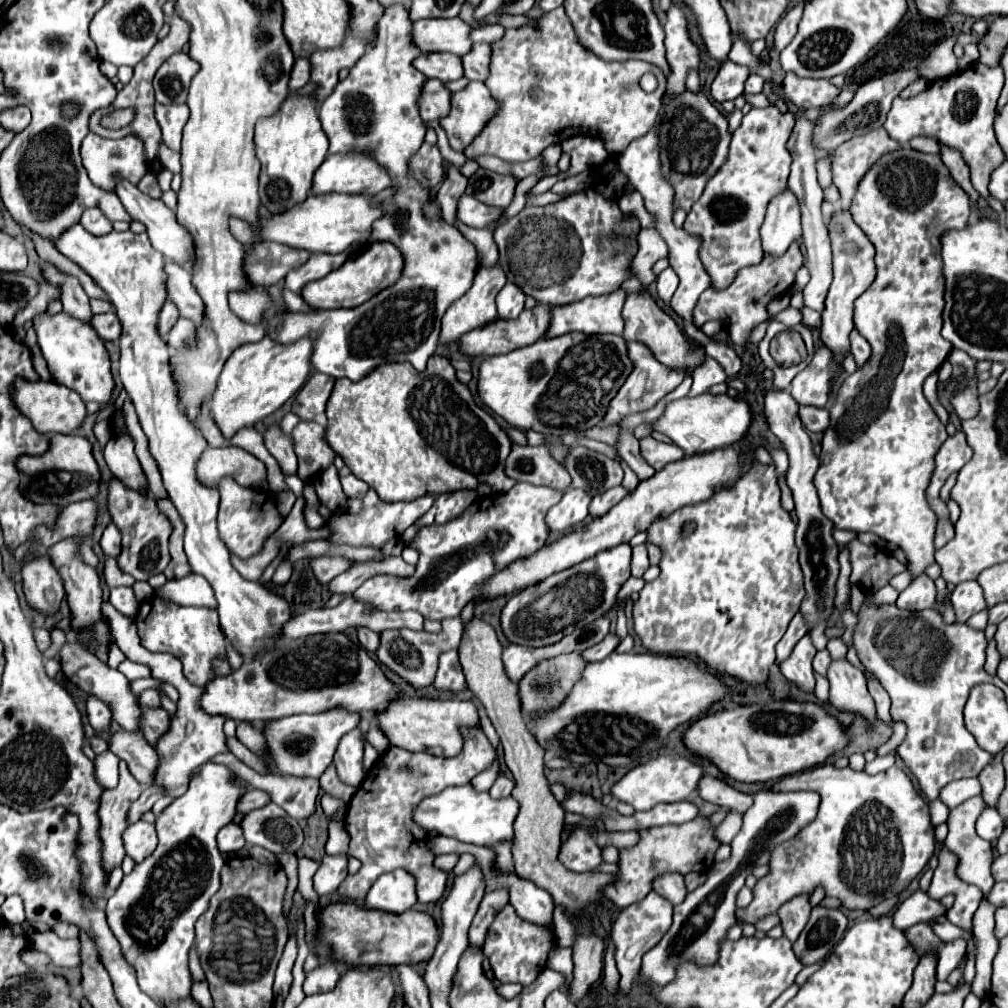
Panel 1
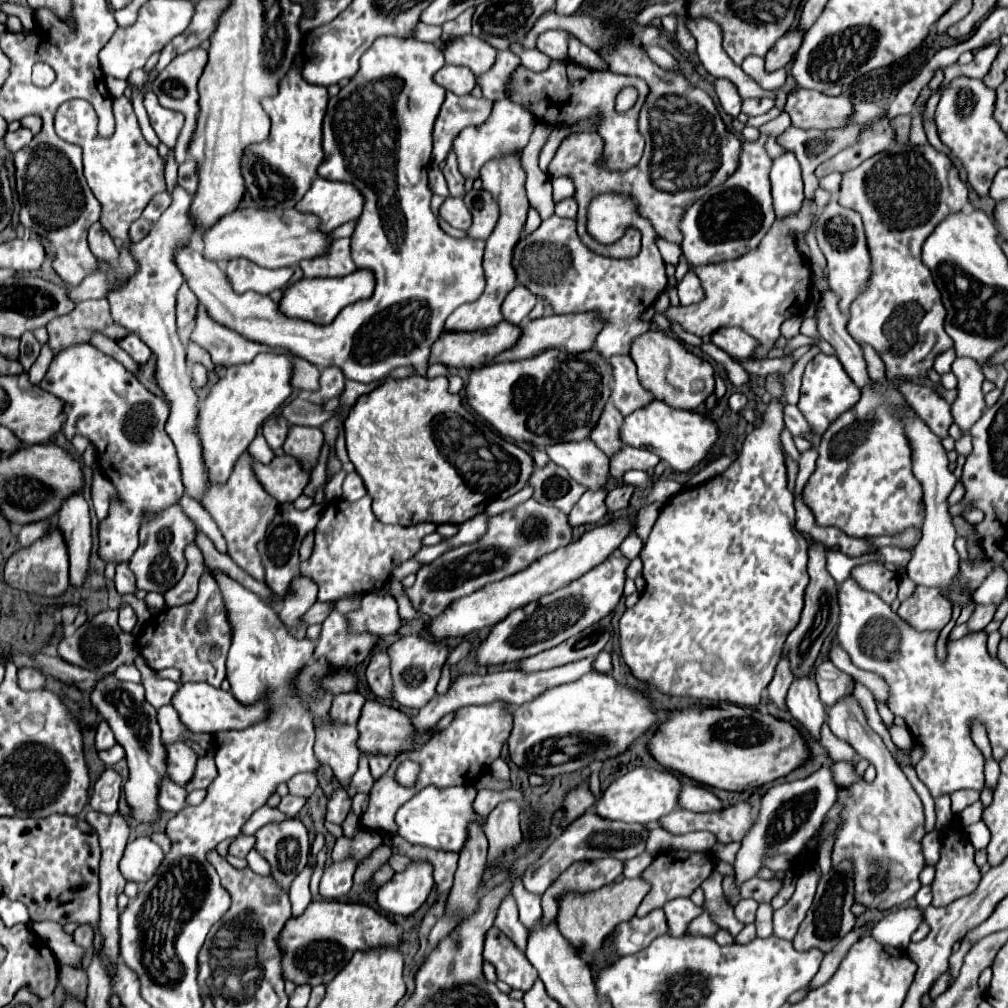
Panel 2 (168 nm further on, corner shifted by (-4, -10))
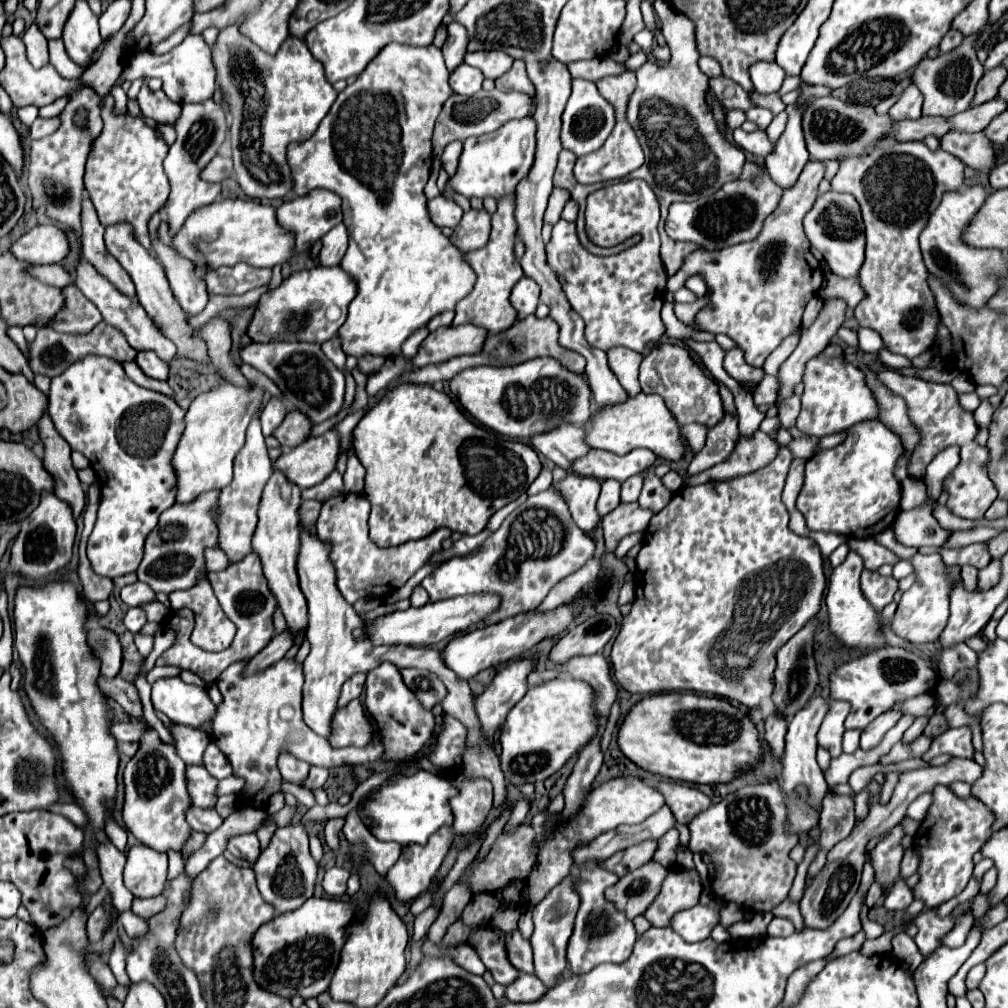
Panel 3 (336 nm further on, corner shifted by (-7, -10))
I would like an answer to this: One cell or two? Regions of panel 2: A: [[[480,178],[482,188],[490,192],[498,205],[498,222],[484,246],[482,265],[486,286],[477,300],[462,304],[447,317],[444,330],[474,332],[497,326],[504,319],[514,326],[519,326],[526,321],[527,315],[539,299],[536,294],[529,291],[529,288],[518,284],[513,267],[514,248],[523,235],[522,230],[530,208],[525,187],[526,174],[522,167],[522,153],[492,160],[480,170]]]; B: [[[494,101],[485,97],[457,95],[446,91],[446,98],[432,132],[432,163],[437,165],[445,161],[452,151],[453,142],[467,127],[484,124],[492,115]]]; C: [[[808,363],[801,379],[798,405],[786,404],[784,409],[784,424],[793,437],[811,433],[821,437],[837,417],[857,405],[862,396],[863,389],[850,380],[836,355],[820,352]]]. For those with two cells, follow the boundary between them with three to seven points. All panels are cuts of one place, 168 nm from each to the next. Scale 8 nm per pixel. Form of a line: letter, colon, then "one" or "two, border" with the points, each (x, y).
A: two, border (517, 282), (502, 301), (500, 310), (504, 318)
B: one
C: two, border (798, 405), (804, 419), (812, 432)

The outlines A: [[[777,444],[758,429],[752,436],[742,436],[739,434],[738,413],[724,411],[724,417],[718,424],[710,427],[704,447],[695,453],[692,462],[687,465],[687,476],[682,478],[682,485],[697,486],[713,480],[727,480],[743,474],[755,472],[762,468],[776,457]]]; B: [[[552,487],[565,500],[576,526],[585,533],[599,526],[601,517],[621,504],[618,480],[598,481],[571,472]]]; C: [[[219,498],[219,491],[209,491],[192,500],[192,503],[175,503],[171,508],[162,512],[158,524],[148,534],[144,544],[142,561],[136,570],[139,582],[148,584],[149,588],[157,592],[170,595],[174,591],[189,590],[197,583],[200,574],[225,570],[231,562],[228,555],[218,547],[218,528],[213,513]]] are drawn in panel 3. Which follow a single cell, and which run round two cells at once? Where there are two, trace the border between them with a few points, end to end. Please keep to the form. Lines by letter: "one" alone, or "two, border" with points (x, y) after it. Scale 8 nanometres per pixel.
A: two, border (741, 435), (735, 441), (729, 456), (722, 462), (688, 477)
B: two, border (601, 481), (595, 503), (595, 510), (600, 517)
C: two, border (217, 547), (208, 546), (203, 551), (207, 572)

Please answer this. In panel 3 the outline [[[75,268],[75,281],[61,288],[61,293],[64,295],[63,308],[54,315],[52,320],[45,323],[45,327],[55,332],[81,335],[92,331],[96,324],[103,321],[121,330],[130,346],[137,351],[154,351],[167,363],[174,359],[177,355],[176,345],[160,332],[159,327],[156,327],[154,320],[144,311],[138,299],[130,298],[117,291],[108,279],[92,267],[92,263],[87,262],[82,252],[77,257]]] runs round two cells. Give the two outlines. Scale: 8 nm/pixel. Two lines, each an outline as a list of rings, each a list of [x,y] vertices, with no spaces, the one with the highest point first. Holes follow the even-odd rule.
[[[82,252],[77,257],[75,268],[76,279],[74,282],[76,286],[87,300],[97,308],[103,317],[103,322],[121,330],[125,334],[125,339],[128,339],[130,346],[137,351],[154,351],[160,359],[167,363],[174,359],[174,356],[177,355],[176,345],[160,332],[159,327],[156,327],[154,320],[144,311],[144,307],[138,299],[130,298],[117,291],[117,288],[113,287],[108,279],[105,279],[96,268],[92,267],[92,263],[87,262]]]
[[[75,282],[61,288],[64,295],[63,308],[54,315],[54,318],[45,327],[55,332],[81,335],[92,331],[103,317],[94,305],[82,294]]]

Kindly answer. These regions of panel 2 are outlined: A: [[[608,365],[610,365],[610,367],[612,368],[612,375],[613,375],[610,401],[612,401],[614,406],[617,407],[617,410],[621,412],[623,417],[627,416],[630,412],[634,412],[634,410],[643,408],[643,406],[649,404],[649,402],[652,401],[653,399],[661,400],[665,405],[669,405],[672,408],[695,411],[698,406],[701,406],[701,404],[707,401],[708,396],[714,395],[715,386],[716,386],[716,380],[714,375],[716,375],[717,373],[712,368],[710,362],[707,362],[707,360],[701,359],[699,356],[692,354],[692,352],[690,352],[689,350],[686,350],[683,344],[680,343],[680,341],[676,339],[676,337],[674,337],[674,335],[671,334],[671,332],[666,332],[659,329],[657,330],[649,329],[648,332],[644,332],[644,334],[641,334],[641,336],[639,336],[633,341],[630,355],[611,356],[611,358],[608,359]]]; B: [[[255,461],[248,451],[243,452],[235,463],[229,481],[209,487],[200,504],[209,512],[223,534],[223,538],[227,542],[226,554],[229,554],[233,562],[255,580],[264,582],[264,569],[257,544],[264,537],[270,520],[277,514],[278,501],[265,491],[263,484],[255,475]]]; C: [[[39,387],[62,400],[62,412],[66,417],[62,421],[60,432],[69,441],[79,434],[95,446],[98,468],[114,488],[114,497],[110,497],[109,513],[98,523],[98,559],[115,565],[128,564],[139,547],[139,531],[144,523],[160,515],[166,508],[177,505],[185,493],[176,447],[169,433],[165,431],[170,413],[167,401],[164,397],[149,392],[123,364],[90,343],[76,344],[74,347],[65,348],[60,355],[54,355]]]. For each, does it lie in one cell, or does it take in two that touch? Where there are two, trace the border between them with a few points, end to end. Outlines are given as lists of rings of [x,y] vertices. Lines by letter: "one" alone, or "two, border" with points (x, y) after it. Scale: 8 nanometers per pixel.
A: two, border (630, 354), (638, 381), (654, 398)
B: one
C: one

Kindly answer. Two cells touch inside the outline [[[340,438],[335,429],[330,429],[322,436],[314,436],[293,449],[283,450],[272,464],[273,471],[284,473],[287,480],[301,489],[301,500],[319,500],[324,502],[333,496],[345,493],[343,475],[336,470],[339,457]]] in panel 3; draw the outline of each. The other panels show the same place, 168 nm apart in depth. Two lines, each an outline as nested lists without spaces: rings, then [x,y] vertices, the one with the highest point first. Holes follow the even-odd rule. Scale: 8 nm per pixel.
[[[335,429],[314,436],[293,449],[283,450],[272,464],[273,471],[284,473],[298,489],[317,486],[336,469],[340,438]]]
[[[335,469],[317,486],[301,490],[301,500],[319,500],[323,503],[325,500],[343,493],[345,493],[343,475]]]

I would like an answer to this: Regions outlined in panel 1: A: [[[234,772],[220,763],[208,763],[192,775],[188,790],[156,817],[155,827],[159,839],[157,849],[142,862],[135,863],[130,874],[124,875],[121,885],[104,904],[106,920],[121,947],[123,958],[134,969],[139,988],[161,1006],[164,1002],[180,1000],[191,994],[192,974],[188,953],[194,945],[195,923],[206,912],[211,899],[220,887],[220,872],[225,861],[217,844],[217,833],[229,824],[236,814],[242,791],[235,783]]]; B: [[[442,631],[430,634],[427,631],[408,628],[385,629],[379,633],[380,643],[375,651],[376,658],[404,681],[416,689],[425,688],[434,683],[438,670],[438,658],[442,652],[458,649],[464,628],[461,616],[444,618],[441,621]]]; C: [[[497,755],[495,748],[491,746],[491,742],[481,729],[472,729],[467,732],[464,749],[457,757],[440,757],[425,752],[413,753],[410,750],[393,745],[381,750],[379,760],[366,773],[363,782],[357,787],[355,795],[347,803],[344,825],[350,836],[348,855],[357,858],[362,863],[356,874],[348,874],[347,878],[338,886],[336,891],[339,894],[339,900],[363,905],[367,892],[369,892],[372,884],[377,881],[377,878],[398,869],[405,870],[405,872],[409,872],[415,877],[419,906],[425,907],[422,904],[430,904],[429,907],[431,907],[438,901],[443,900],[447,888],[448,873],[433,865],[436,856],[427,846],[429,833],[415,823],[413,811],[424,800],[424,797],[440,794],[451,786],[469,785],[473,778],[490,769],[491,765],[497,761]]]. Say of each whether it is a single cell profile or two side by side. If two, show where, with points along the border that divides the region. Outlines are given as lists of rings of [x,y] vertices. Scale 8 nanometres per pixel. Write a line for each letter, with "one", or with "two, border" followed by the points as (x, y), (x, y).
A: one
B: one
C: one

